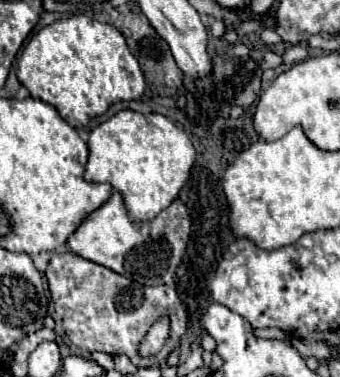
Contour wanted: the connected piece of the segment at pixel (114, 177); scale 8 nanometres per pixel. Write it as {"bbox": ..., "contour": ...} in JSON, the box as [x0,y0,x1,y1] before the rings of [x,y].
{"bbox":[85,111,195,221],"contour":[[[119,111],[111,119],[103,121],[89,133],[89,163],[85,169],[85,181],[89,183],[109,183],[115,191],[121,193],[127,209],[127,217],[131,221],[151,221],[157,217],[159,211],[169,207],[173,199],[179,195],[181,187],[189,179],[189,171],[195,163],[195,149],[191,139],[185,135],[183,129],[179,129],[173,121],[169,121],[165,115],[149,113],[141,115],[137,111]]]}

